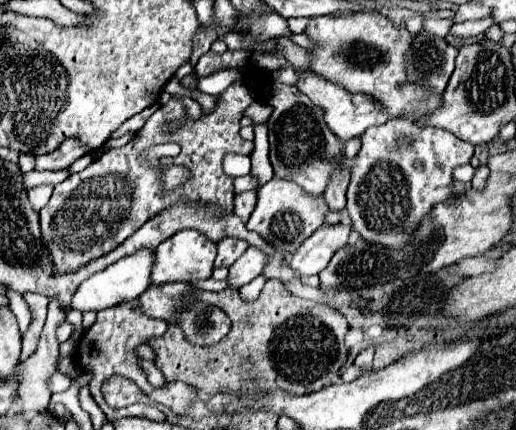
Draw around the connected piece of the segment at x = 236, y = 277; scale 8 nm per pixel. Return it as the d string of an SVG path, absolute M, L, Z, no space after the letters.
M250 247L232 267L230 267L230 287L240 289L242 285L250 283L252 279L256 279L258 275L262 275L264 267L268 265L270 257L264 251L258 251L258 247Z

